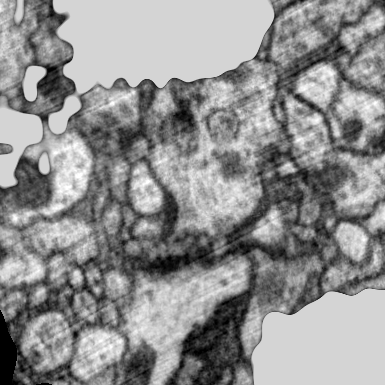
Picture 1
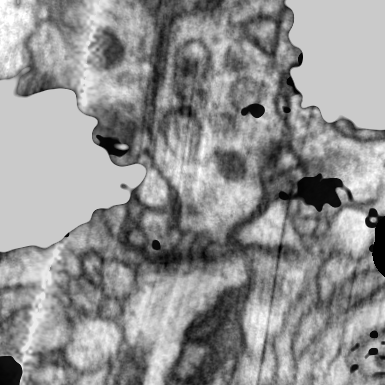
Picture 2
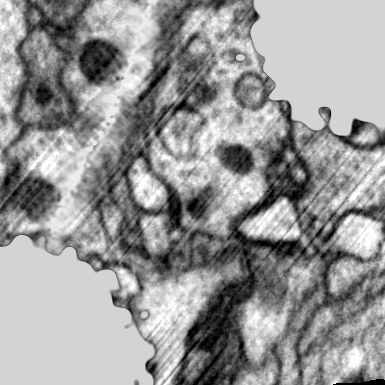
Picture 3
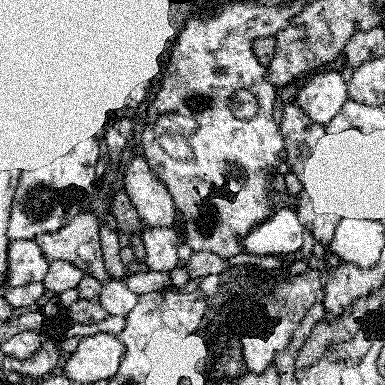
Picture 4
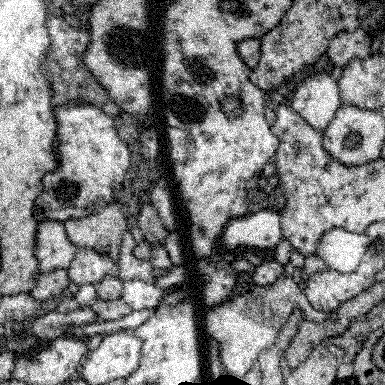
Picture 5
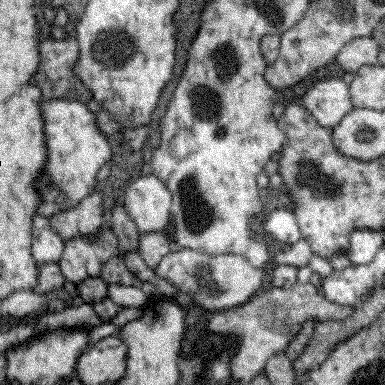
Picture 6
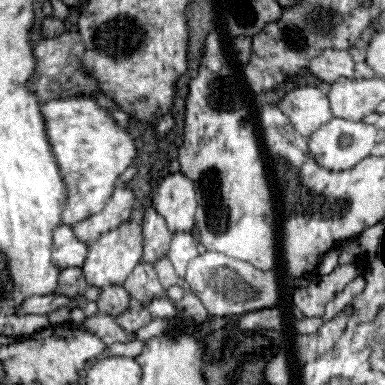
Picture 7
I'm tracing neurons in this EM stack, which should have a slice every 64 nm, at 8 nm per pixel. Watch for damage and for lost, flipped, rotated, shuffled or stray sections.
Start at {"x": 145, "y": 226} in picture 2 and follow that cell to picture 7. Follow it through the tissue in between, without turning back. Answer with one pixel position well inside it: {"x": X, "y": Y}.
{"x": 184, "y": 247}

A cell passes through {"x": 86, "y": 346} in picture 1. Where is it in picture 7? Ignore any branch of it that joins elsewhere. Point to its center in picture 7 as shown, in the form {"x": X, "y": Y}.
{"x": 116, "y": 380}

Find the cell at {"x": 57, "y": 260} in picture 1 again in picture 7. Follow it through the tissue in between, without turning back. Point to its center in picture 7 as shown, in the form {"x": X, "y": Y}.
{"x": 105, "y": 265}

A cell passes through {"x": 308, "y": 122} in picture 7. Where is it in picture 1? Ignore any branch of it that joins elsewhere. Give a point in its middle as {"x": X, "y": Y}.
{"x": 316, "y": 86}

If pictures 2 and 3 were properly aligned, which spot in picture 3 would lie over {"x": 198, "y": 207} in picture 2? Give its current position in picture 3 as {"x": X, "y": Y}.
{"x": 199, "y": 202}

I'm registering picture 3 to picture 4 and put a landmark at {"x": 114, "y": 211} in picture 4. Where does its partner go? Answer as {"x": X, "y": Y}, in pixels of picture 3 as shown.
{"x": 114, "y": 198}

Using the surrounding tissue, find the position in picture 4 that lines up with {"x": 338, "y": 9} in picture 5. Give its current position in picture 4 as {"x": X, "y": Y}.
{"x": 355, "y": 16}

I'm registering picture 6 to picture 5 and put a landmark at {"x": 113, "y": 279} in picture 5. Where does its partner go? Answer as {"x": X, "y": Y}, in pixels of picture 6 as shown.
{"x": 94, "y": 275}

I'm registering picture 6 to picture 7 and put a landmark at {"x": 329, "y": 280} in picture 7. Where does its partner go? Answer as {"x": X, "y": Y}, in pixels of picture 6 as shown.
{"x": 368, "y": 267}

